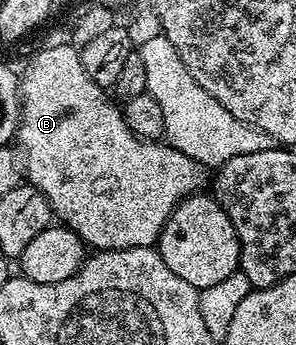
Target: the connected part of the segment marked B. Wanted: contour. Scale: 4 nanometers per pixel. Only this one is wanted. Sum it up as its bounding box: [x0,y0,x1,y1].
[17,42,208,252]

